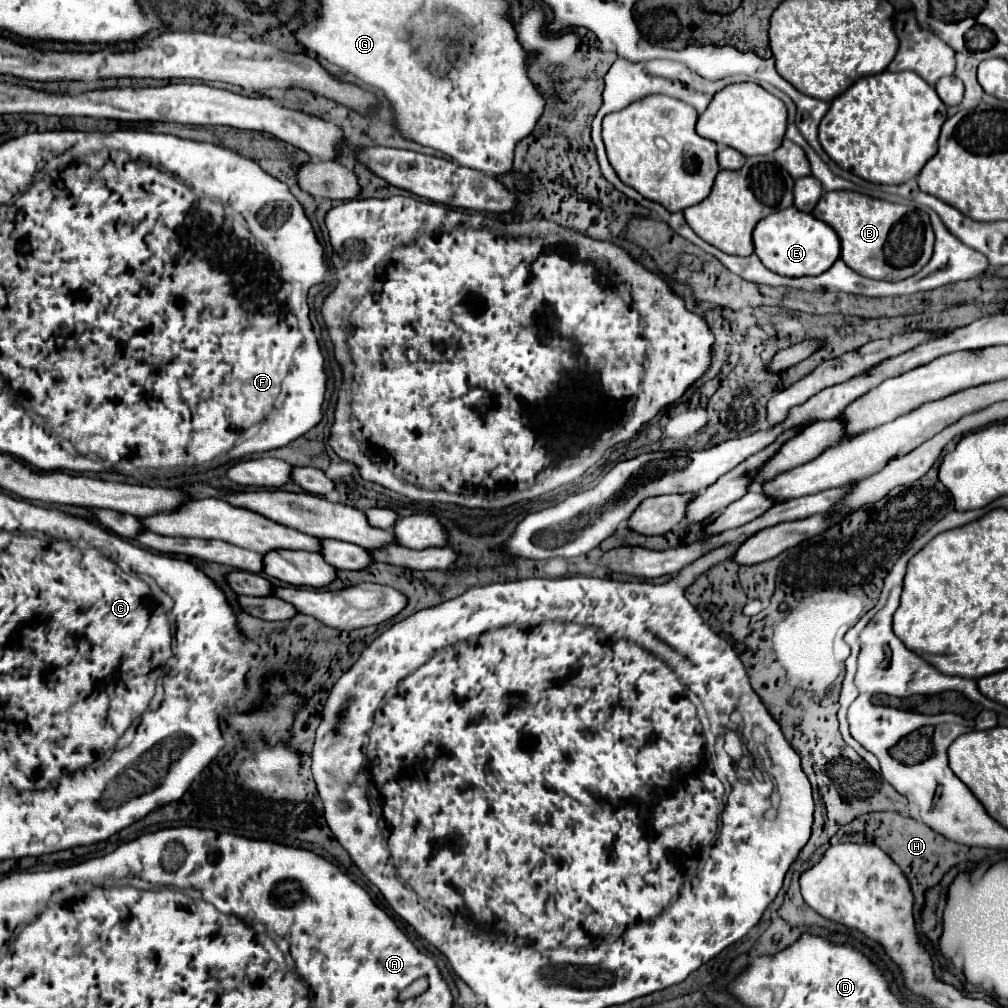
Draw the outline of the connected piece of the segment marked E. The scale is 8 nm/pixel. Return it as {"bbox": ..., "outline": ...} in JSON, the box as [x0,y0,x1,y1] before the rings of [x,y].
{"bbox":[754,208,840,276],"outline":[[[786,208],[772,212],[764,220],[760,220],[754,228],[754,254],[780,276],[818,276],[826,272],[840,258],[840,238],[832,226],[814,218],[808,212],[800,212],[798,208]]]}

